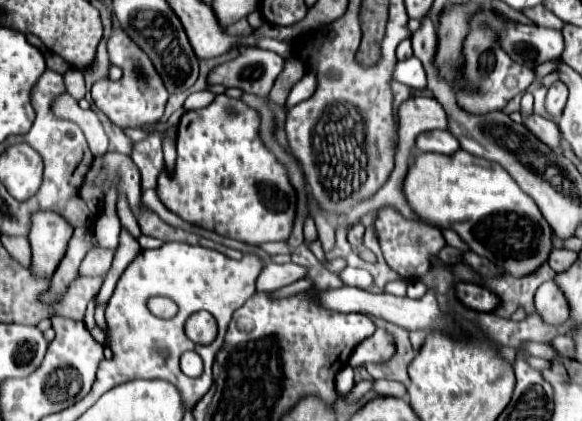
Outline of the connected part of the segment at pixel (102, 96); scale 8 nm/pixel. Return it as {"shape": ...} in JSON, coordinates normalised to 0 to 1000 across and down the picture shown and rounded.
{"shape":[[[194,50],[194,78],[184,97],[184,121],[191,154],[204,154],[211,164],[211,183],[204,192],[170,188],[160,197],[156,230],[167,259],[174,259],[206,304],[225,295],[241,304],[251,295],[273,290],[284,264],[284,245],[290,235],[284,197],[270,164],[263,164],[256,131],[235,102],[229,102],[229,93],[201,59],[201,50]]]}

